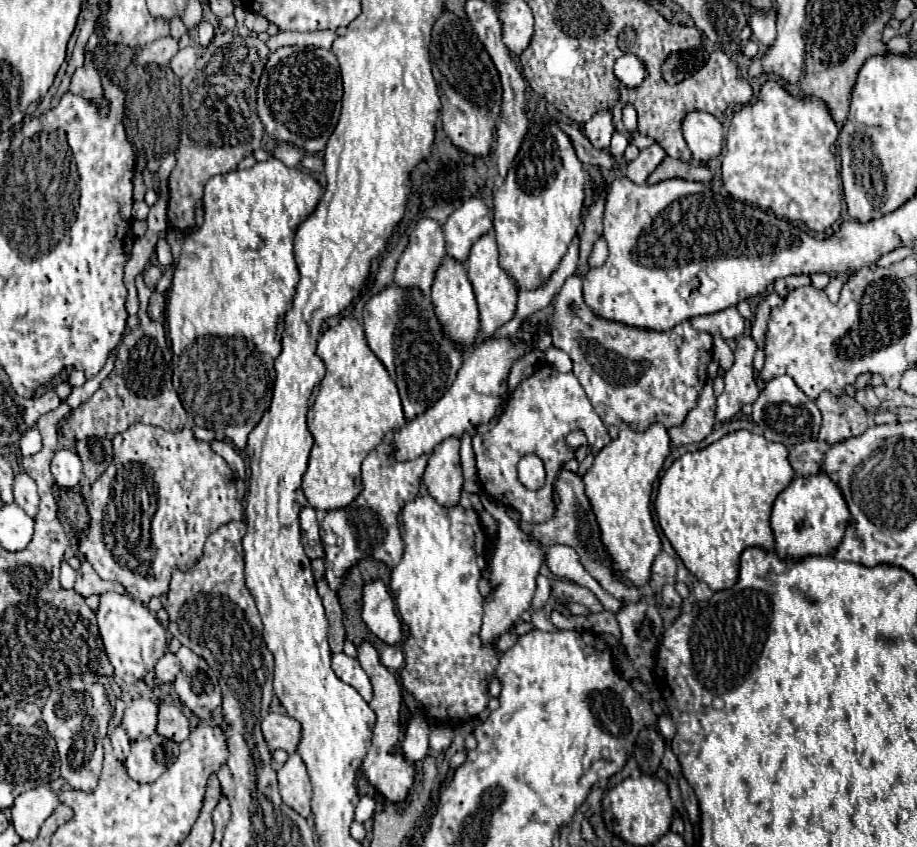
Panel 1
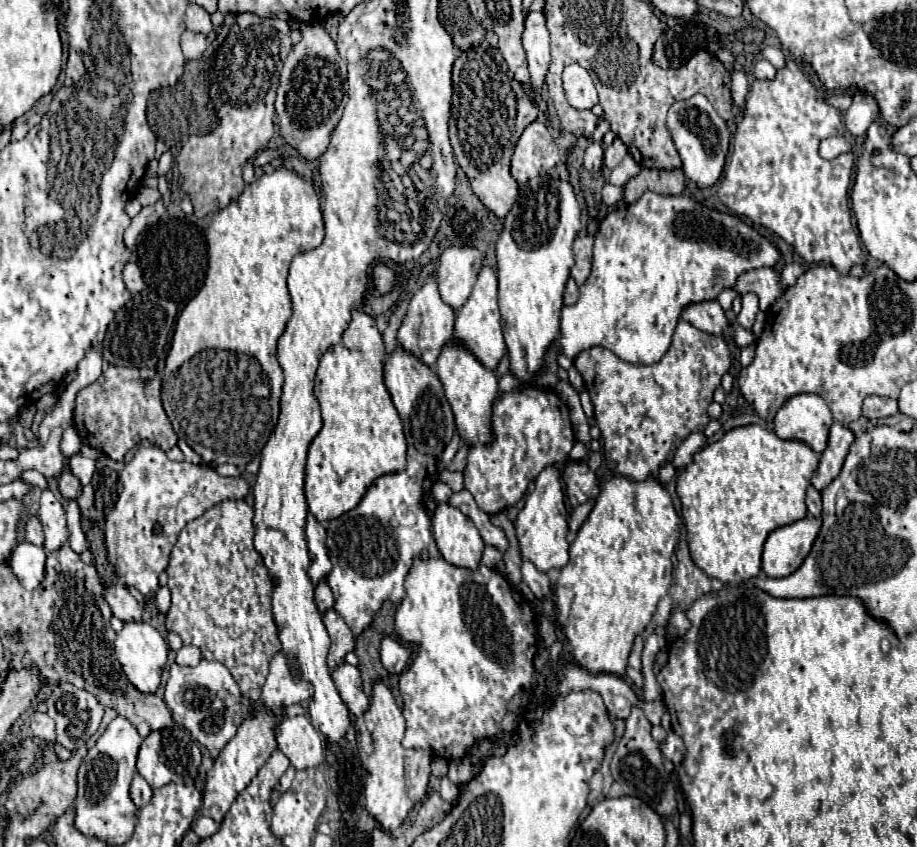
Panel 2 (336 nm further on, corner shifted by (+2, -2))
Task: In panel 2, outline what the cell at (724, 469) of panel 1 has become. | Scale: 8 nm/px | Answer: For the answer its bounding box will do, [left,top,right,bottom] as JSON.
[676,425,818,583]

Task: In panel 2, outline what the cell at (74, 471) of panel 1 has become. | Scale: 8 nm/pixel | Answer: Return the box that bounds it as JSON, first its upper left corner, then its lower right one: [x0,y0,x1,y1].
[68,455,96,485]

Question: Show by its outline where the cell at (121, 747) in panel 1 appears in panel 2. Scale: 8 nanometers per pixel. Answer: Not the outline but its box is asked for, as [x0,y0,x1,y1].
[130,773,152,807]

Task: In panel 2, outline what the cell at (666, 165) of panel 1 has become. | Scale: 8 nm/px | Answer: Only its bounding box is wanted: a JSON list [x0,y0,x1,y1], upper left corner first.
[624,169,686,203]

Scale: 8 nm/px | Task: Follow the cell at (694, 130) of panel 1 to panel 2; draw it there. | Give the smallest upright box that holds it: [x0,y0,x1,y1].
[666,95,730,189]

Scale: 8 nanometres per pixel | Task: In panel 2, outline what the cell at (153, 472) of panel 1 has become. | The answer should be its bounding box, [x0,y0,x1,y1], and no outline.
[106,447,248,597]

